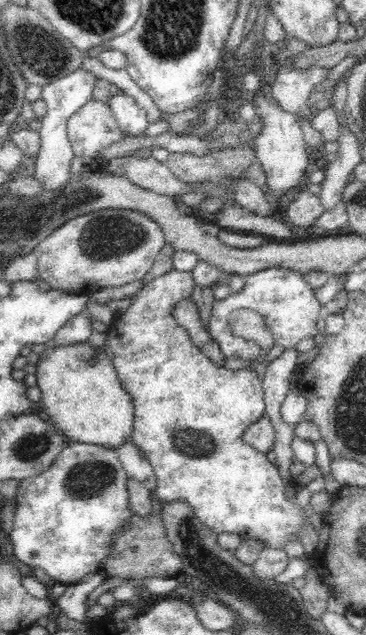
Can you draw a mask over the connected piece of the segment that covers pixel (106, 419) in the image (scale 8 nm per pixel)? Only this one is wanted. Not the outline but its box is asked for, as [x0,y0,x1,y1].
[34,342,134,448]

